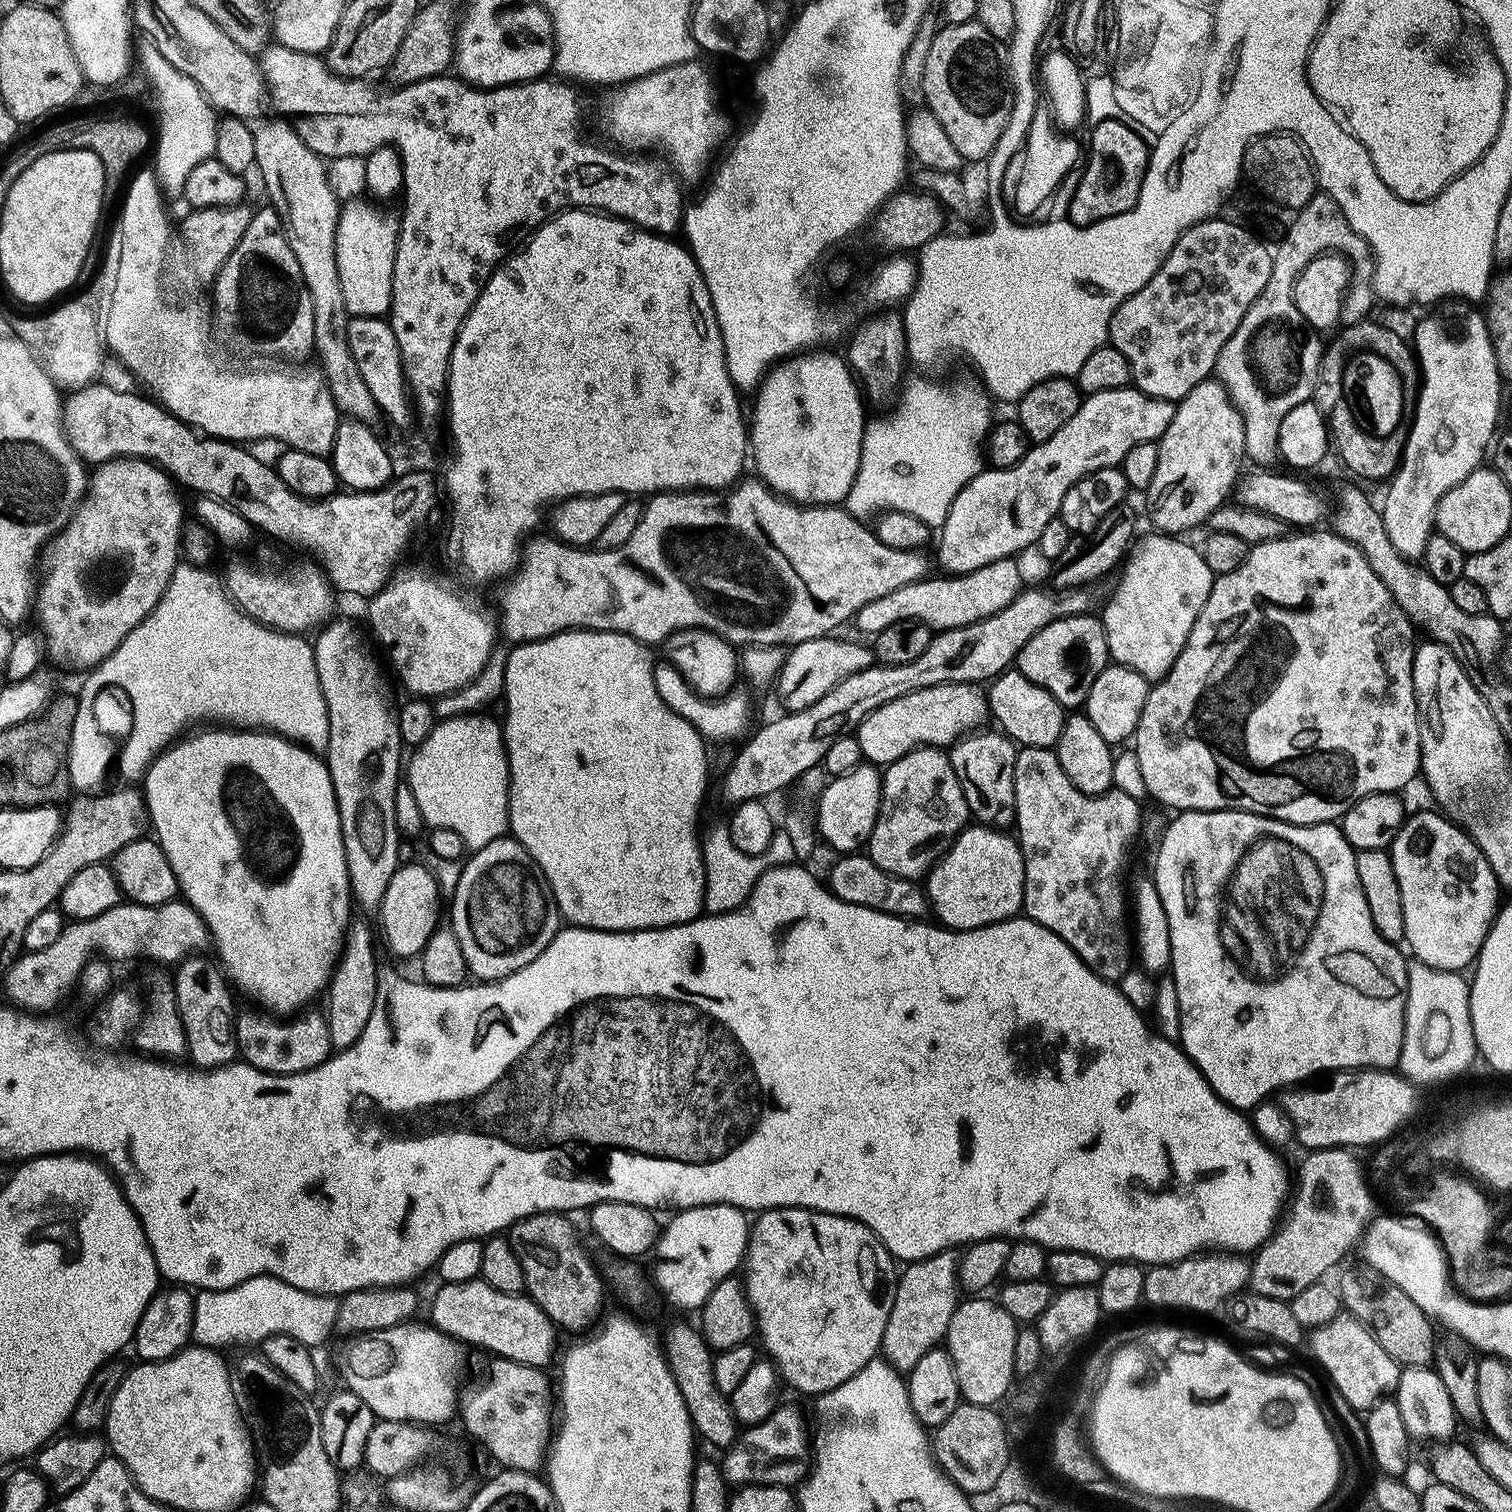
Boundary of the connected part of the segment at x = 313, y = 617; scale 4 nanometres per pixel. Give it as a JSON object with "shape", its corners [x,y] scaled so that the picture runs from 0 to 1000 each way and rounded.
{"shape":[[[153,370],[151,373],[151,376],[149,377],[148,381],[147,380],[147,386],[148,387],[148,391],[151,393],[151,396],[159,403],[161,407],[164,407],[167,410],[170,410],[171,413],[175,413],[177,415],[181,415],[184,418],[188,418],[190,419],[204,419],[206,415],[208,417],[211,416],[220,409],[221,405],[220,405],[220,394],[221,395],[221,390],[217,385],[216,381],[214,380],[212,374],[209,372],[204,372],[206,373],[196,373],[194,376],[188,376],[185,378],[183,376],[171,376],[169,373],[166,373],[164,370]]]}

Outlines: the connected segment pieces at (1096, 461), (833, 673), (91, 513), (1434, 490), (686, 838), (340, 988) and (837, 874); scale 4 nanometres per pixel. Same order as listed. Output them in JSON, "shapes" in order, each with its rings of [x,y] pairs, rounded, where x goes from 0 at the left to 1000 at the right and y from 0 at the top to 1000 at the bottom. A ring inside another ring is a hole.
{"shapes":[[[[750,255],[718,261],[715,264],[713,274],[710,274],[710,276],[708,276],[708,279],[700,284],[700,287],[692,290],[692,292],[683,294],[676,306],[667,310],[654,309],[649,311],[641,320],[636,321],[628,335],[628,340],[626,340],[626,345],[621,350],[622,373],[624,375],[622,376],[627,380],[644,378],[658,370],[671,368],[671,365],[677,362],[682,363],[689,353],[692,345],[701,341],[702,329],[705,329],[705,324],[708,324],[710,319],[724,311],[740,308],[745,300],[747,300],[747,298],[755,292],[767,292],[777,273],[778,267],[776,265],[759,262]]],[[[550,420],[542,421],[530,426],[523,427],[519,433],[519,440],[512,452],[512,458],[516,460],[518,467],[522,471],[533,470],[533,467],[538,467],[544,459],[549,459],[557,448],[562,446],[567,446],[567,443],[573,443],[578,438],[578,431],[571,426],[565,426],[563,423],[550,423]]],[[[80,303],[78,304],[71,304],[69,307],[65,308],[60,313],[57,320],[57,327],[52,336],[48,339],[45,343],[45,347],[40,352],[37,353],[32,358],[30,363],[28,364],[28,373],[32,375],[32,379],[29,384],[24,388],[22,394],[22,407],[26,409],[26,417],[28,419],[28,425],[30,427],[30,434],[36,438],[40,439],[42,442],[56,442],[60,443],[64,442],[68,437],[73,433],[77,427],[86,419],[86,417],[91,415],[97,407],[102,403],[102,401],[107,396],[110,388],[114,382],[118,371],[120,370],[120,354],[122,349],[122,336],[119,334],[119,331],[116,329],[117,321],[113,315],[106,309],[105,307],[101,306],[100,304],[91,304],[89,303]]],[[[979,206],[974,208],[971,220],[967,224],[960,224],[954,211],[948,209],[943,210],[937,216],[934,229],[941,253],[938,258],[936,268],[937,270],[932,281],[931,292],[925,310],[920,315],[918,321],[921,321],[915,328],[914,341],[917,353],[922,364],[925,364],[926,368],[937,372],[941,368],[943,356],[948,351],[951,332],[958,324],[964,321],[964,319],[969,317],[981,306],[980,303],[981,302],[982,304],[985,295],[989,290],[994,252],[990,242],[990,237],[987,234],[983,211]]],[[[371,417],[369,420],[362,421],[360,423],[352,423],[349,426],[341,427],[338,429],[339,431],[335,432],[333,438],[333,459],[332,462],[335,464],[335,472],[332,475],[332,481],[333,483],[333,495],[336,497],[336,544],[338,552],[344,556],[345,560],[352,565],[353,570],[358,575],[358,578],[365,587],[368,600],[370,601],[371,606],[376,612],[382,614],[395,614],[396,616],[423,616],[426,614],[442,614],[446,611],[453,611],[460,608],[466,603],[466,565],[464,551],[462,550],[460,551],[460,542],[463,540],[463,534],[466,532],[466,523],[468,521],[468,497],[466,495],[467,490],[458,479],[454,478],[454,475],[451,475],[446,470],[443,470],[440,467],[440,464],[438,464],[433,451],[434,439],[433,436],[431,437],[432,429],[429,427],[411,418],[380,417]]],[[[233,608],[230,612],[230,618],[228,620],[228,628],[222,636],[222,642],[217,649],[217,681],[220,689],[232,689],[242,681],[242,676],[245,676],[245,670],[247,668],[249,659],[249,628],[246,626],[246,614],[241,608]]],[[[558,565],[554,569],[556,569],[548,577],[548,582],[546,579],[546,587],[557,594],[557,597],[573,599],[589,606],[597,606],[599,608],[608,608],[614,605],[615,599],[612,588],[606,583],[583,575],[583,573],[579,571],[573,565]]]]}

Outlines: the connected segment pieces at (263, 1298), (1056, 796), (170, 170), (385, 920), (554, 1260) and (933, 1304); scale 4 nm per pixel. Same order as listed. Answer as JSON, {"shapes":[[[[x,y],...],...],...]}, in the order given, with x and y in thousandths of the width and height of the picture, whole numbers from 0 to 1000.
{"shapes":[[[[166,844],[163,848],[147,854],[136,854],[132,853],[128,858],[129,861],[128,874],[127,875],[126,887],[132,891],[147,892],[152,889],[173,889],[181,882],[192,882],[201,886],[211,886],[213,890],[216,888],[218,882],[222,879],[224,859],[218,856],[208,855],[198,853],[190,848],[181,844]]],[[[675,494],[672,498],[671,504],[671,530],[672,531],[672,544],[671,546],[671,552],[673,554],[675,564],[677,568],[677,600],[677,605],[681,608],[692,612],[705,626],[708,626],[716,634],[716,636],[724,644],[726,644],[729,648],[739,649],[750,638],[750,619],[747,616],[747,598],[743,595],[743,573],[746,571],[746,558],[751,553],[754,548],[755,530],[747,528],[747,525],[742,525],[737,522],[730,524],[728,526],[716,525],[708,515],[705,515],[705,509],[702,509],[702,504],[700,504],[698,497],[695,495],[679,495]]],[[[99,25],[95,26],[95,28],[91,30],[91,42],[93,42],[97,50],[96,52],[99,54],[100,60],[103,62],[103,69],[104,70],[104,93],[102,94],[102,109],[101,113],[103,116],[106,128],[110,131],[118,132],[121,129],[123,118],[132,106],[135,106],[142,103],[142,91],[143,91],[143,81],[144,75],[142,71],[136,63],[134,62],[133,58],[124,52],[119,46],[116,46],[113,44],[110,38],[107,38],[106,34]]],[[[265,571],[257,586],[255,593],[251,598],[250,607],[251,614],[254,616],[254,622],[257,627],[262,632],[277,633],[282,623],[288,616],[291,606],[291,587],[288,582],[278,571]]],[[[354,802],[353,804],[349,804],[347,807],[343,807],[341,810],[339,810],[337,814],[335,815],[335,819],[339,823],[339,826],[340,829],[343,829],[343,835],[345,837],[345,843],[347,843],[347,851],[349,854],[349,856],[351,857],[352,860],[356,863],[357,866],[361,868],[362,871],[365,872],[366,876],[368,876],[368,879],[372,880],[373,878],[376,881],[384,881],[381,882],[386,882],[390,880],[389,878],[396,872],[397,870],[399,868],[399,852],[401,854],[401,847],[398,843],[397,839],[397,841],[396,839],[392,837],[392,833],[389,831],[389,828],[388,826],[384,823],[384,820],[381,818],[381,812],[378,810],[376,805],[372,802]]],[[[630,826],[621,828],[614,833],[603,834],[593,846],[591,864],[584,880],[584,899],[594,907],[600,909],[607,899],[620,891],[626,884],[630,869],[635,862],[634,834]]]]}

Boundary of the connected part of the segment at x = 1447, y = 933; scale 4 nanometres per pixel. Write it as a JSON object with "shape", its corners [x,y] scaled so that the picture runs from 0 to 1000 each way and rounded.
{"shape":[[[950,537],[932,539],[920,557],[919,565],[925,581],[925,589],[927,589],[927,607],[930,607],[929,622],[934,626],[933,632],[946,640],[966,643],[978,632],[983,618],[991,607],[989,597],[993,588],[976,556],[957,539]]]}

